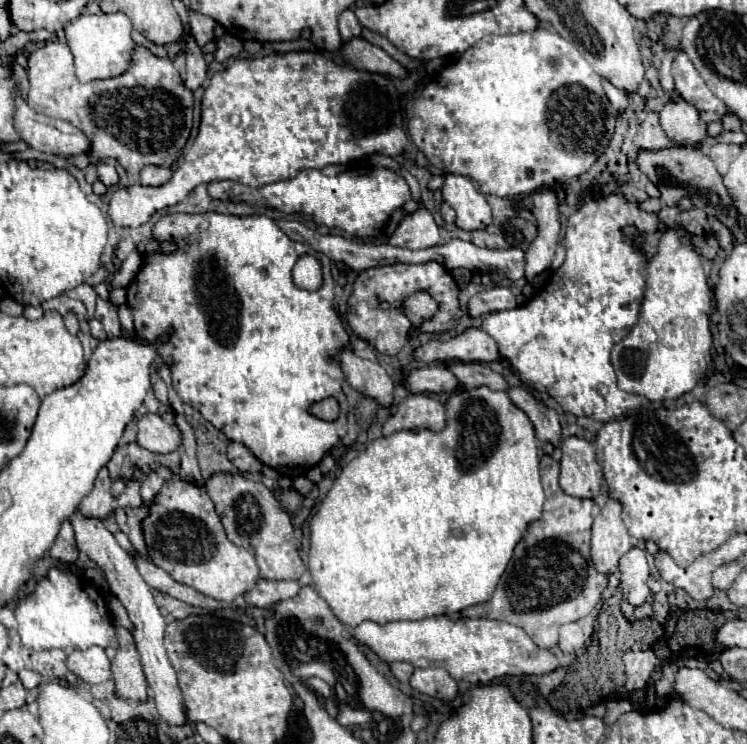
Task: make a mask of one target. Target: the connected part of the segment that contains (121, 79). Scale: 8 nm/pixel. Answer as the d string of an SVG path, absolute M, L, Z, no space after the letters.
M48 42L46 46L38 48L28 58L28 80L30 80L30 92L28 92L30 108L34 108L36 112L42 112L50 118L60 118L60 120L74 124L90 140L88 156L118 158L120 164L128 172L140 172L148 164L170 168L178 160L182 148L188 142L188 136L192 130L194 96L184 86L178 70L172 66L172 62L166 58L154 56L146 46L134 48L132 64L124 74L120 74L116 78L108 78L108 80L94 80L94 82L82 84L74 74L74 56L72 56L68 44Z

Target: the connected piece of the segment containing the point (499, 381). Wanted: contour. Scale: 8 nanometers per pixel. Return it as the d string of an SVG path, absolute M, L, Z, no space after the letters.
M456 362L452 366L448 366L454 376L466 386L466 388L476 388L476 386L488 386L492 390L508 390L508 384L504 382L504 378L494 372L492 368L484 366L484 364L478 364L478 362L468 362L468 364L462 364L462 362Z

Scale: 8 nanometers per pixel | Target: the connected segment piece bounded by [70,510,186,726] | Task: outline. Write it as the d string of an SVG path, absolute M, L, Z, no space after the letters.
M76 510L70 518L72 526L74 526L74 532L76 532L76 542L78 542L78 550L82 550L84 554L88 554L88 558L92 562L96 562L104 574L106 574L106 582L112 590L112 594L124 604L124 608L128 610L128 616L134 624L134 630L132 630L132 636L136 640L136 648L142 656L142 666L144 666L144 674L146 674L146 680L148 680L148 686L154 694L154 700L156 700L156 708L160 712L160 716L168 722L168 724L184 724L186 722L186 716L184 716L184 704L182 704L182 694L178 690L178 684L176 684L176 674L174 674L174 668L166 656L166 648L164 648L164 628L166 628L166 622L158 610L158 606L154 604L154 598L152 598L152 592L150 592L150 586L142 580L142 576L138 574L130 554L114 540L112 532L104 526L102 520L98 518L88 518L84 516L80 510Z

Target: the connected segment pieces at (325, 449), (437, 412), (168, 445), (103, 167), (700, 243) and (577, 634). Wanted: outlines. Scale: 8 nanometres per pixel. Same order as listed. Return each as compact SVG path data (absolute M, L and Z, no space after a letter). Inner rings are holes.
M206 212L206 214L172 214L172 216L164 216L156 222L154 226L154 236L158 240L166 240L166 238L174 238L178 242L178 250L174 254L154 254L154 256L146 256L144 260L144 268L136 274L136 278L132 280L132 284L126 288L128 290L128 306L134 314L134 328L136 334L146 338L146 340L154 340L158 336L162 336L170 326L174 328L174 334L170 336L170 342L160 346L158 352L160 356L166 360L166 364L172 370L172 386L178 392L178 396L182 398L186 404L192 404L196 410L200 410L200 414L214 426L214 428L224 432L228 436L228 440L232 442L242 442L246 444L246 448L250 448L250 452L266 466L274 468L274 470L284 470L284 468L296 468L296 466L316 466L342 438L342 434L346 432L346 398L342 394L342 380L344 374L338 366L338 362L334 360L334 354L338 350L342 350L348 344L348 334L334 310L334 280L330 274L330 258L314 252L308 244L302 242L294 242L290 240L278 226L274 220L270 220L268 216L232 216L232 214L218 214L218 212ZM304 254L316 254L318 262L322 264L322 274L324 274L324 282L318 290L310 292L310 290L302 290L294 284L292 280L292 268L296 264L296 260ZM334 396L340 404L340 418L334 422L326 422L318 416L314 416L310 412L310 406L326 400Z
M410 394L404 398L396 412L384 422L382 434L390 436L398 430L416 430L416 428L428 428L428 430L442 430L446 426L444 416L444 404L426 396L426 394Z
M158 414L138 416L138 446L156 454L168 454L174 452L180 446L180 442L180 430L176 426L166 424Z
M106 162L98 164L98 178L100 178L100 182L104 182L106 186L118 184L118 172L116 172L116 168L114 168L112 164L106 164Z
M692 236L692 242L696 244L696 248L698 248L698 252L700 254L704 254L706 258L714 258L716 256L716 252L718 252L718 242L716 242L716 238L712 238L712 236Z
M578 622L562 626L562 630L560 630L560 650L562 652L566 652L566 654L578 652L584 646L584 642L586 642L586 634Z

